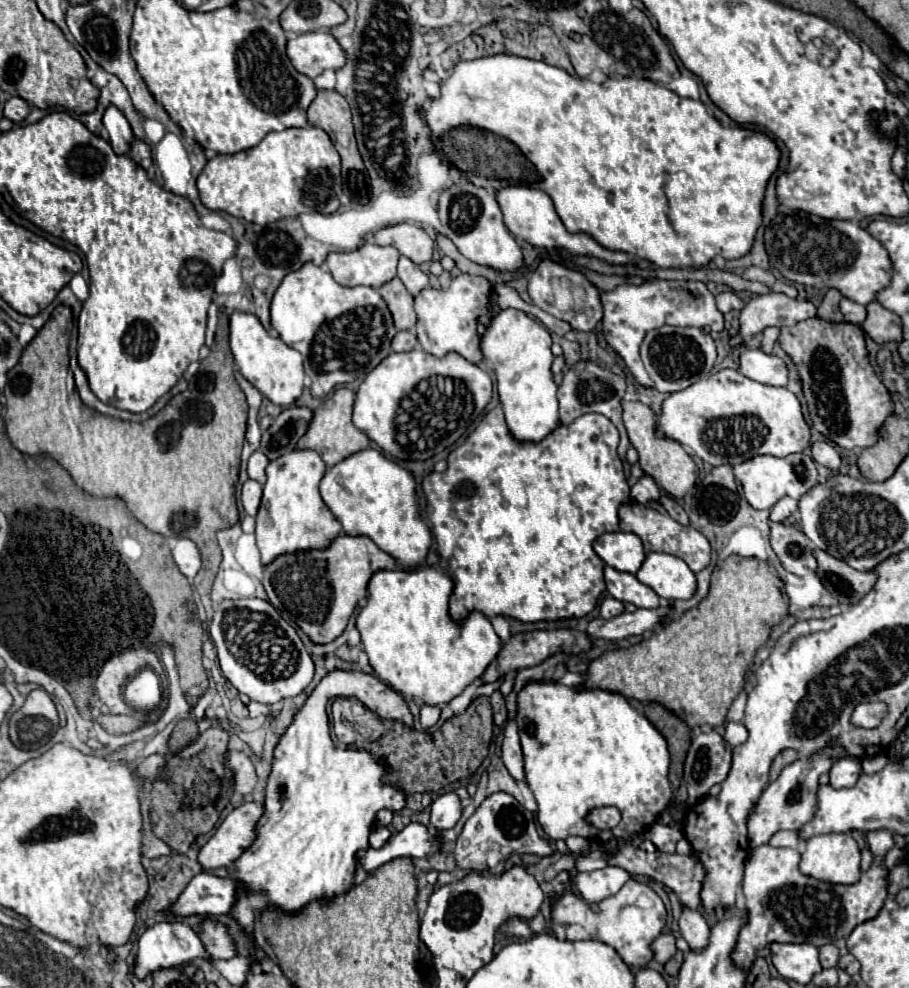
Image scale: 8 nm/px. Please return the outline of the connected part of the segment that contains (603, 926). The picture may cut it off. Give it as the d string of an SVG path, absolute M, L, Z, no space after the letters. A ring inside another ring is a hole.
M630 879L616 895L606 897L596 903L596 909L592 909L592 903L586 901L582 895L566 891L562 895L554 895L550 901L552 907L552 935L560 941L578 941L578 939L592 939L602 941L616 949L616 953L622 957L626 965L644 967L652 959L650 943L656 939L664 925L666 925L666 909L662 899L656 895L656 891L636 879ZM640 897L650 899L650 907L642 909L638 905Z

